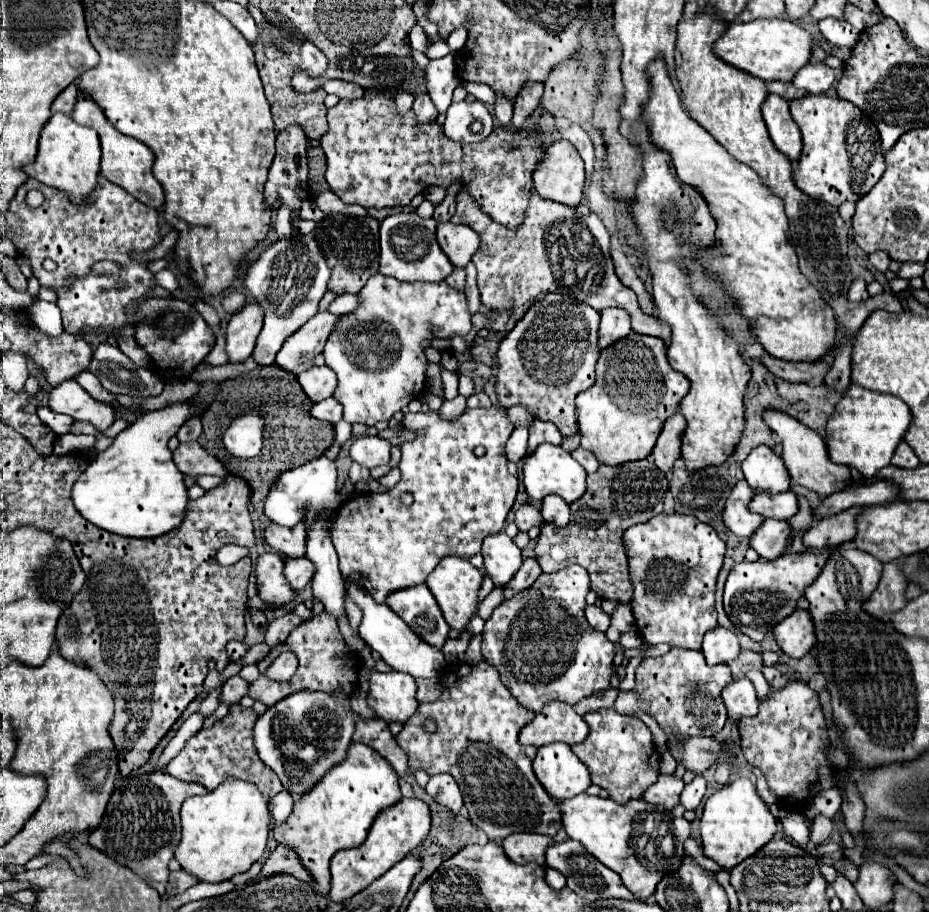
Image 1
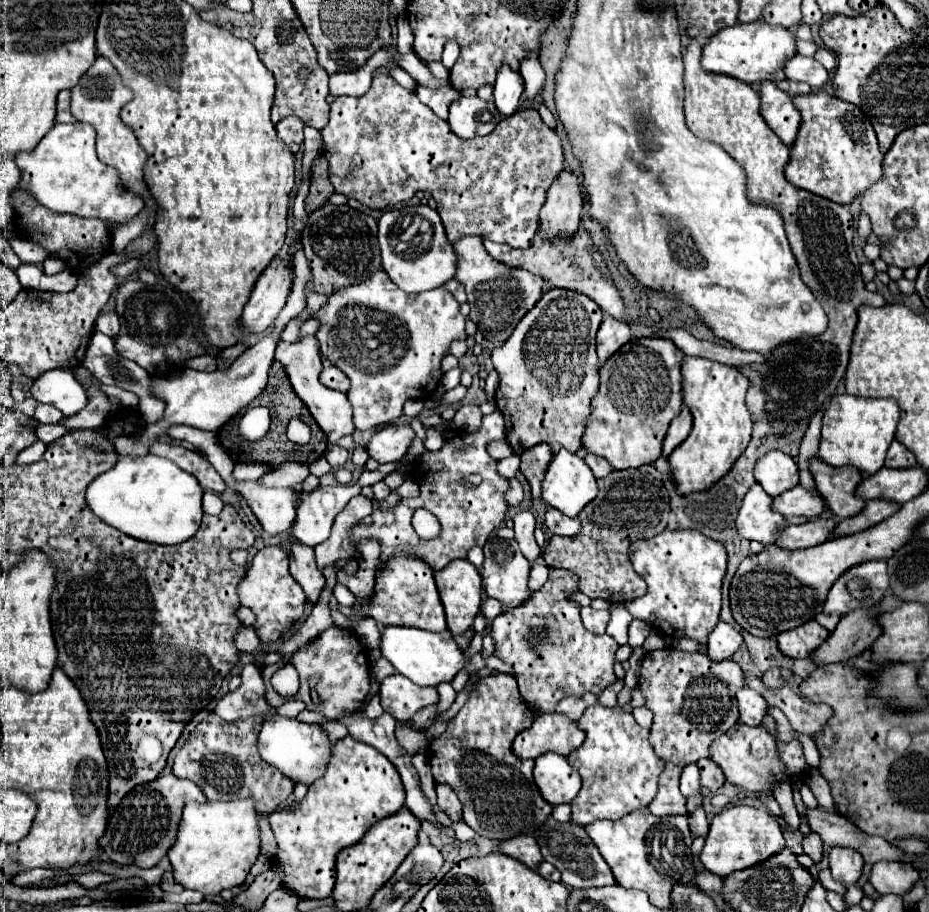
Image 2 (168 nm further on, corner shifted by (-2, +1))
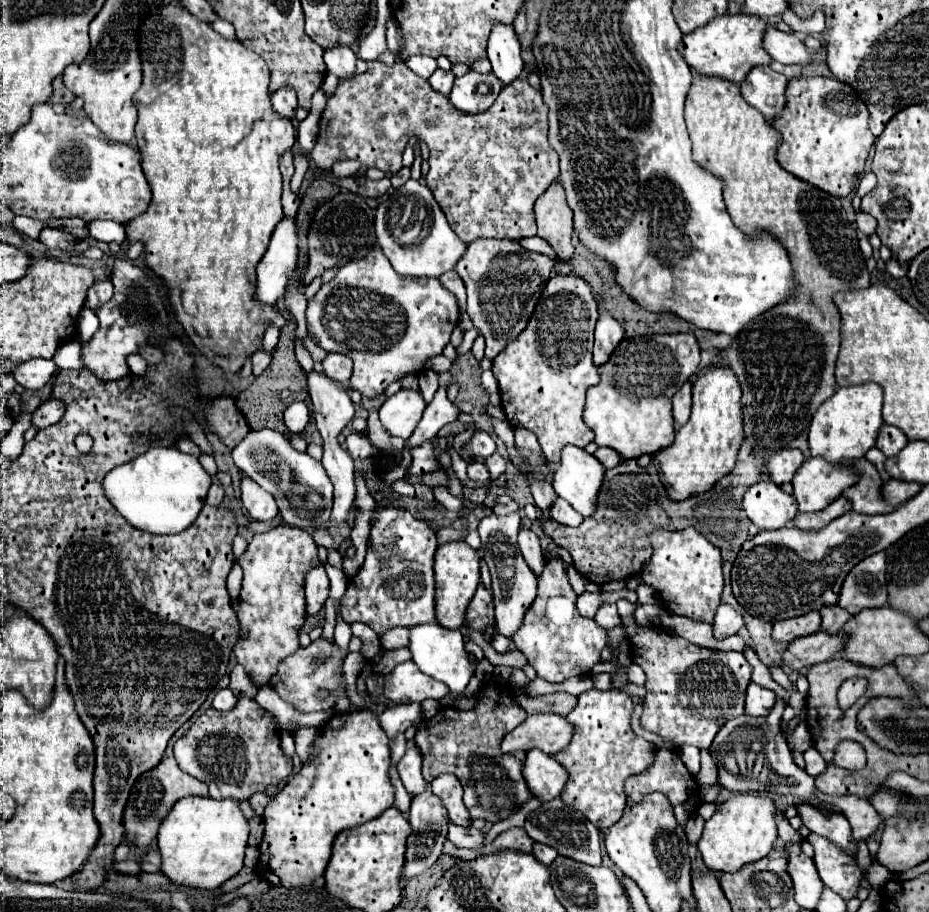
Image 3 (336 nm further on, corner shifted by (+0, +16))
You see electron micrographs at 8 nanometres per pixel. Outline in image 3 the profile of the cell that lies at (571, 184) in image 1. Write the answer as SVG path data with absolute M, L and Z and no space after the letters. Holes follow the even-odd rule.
M560 182L550 184L550 188L536 200L534 206L538 236L548 240L556 250L558 258L566 262L574 254L572 232L574 232L574 212L566 204L566 194Z

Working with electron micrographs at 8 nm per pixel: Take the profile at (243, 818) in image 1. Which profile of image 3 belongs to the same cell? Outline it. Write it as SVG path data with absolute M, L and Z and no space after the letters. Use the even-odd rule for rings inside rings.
M206 796L182 798L164 818L158 832L162 874L180 886L216 890L240 872L248 846L248 834L248 820L240 810L238 800L214 800Z

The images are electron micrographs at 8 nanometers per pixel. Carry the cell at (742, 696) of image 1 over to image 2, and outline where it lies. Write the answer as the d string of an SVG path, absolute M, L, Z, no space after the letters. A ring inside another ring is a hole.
M742 687L736 693L736 699L738 699L738 709L740 709L740 721L752 727L758 727L768 711L766 699L760 693L752 691L750 687Z

